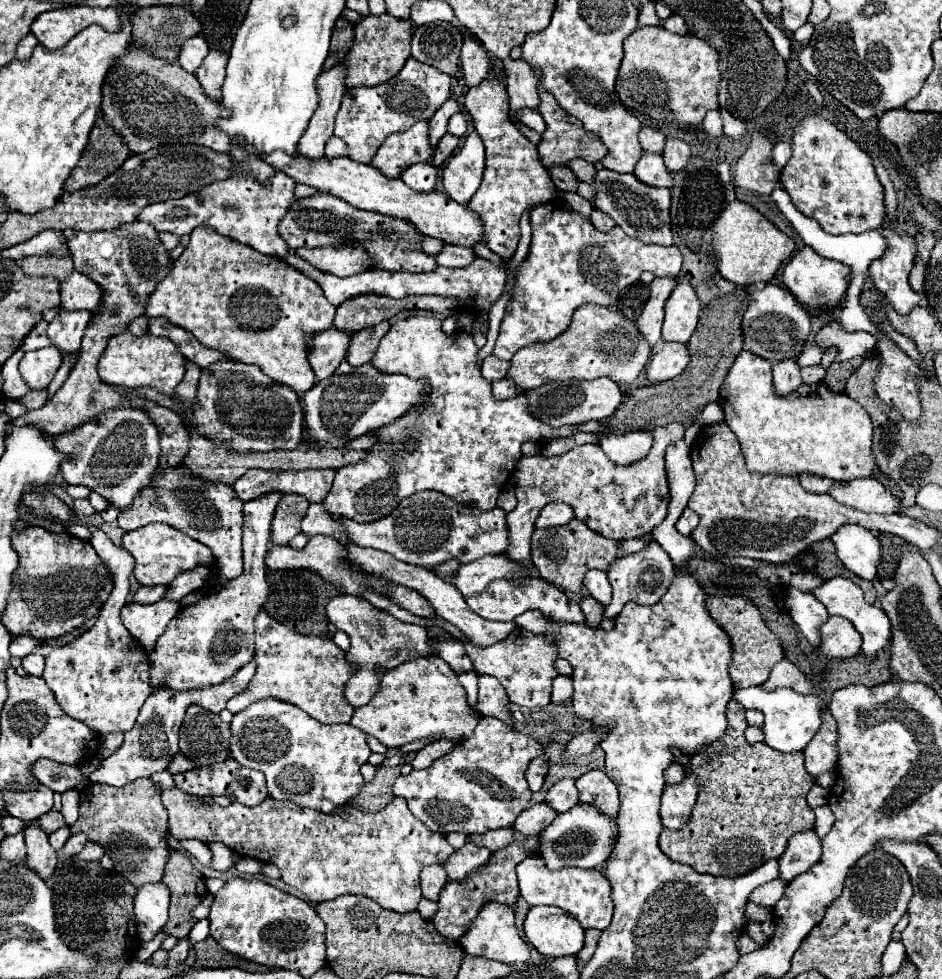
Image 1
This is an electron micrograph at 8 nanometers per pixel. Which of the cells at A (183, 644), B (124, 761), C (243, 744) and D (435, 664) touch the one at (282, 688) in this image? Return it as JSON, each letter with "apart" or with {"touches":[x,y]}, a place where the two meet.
{"A":{"touches":[254,634]},"B":{"touches":[245,685]},"C":{"touches":[295,706]},"D":{"touches":[352,715]}}

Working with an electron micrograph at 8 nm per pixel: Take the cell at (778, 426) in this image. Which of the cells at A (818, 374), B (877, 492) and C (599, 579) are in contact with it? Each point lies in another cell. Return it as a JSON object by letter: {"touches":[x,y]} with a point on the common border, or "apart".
{"A":{"touches":[812,384]},"B":{"touches":[853,480]},"C":"apart"}

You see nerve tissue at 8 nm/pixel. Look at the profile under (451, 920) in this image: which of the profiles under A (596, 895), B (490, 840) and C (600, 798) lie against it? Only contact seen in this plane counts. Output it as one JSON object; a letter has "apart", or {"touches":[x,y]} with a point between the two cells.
{"A":{"touches":[516,875]},"B":{"touches":[503,847]},"C":"apart"}

